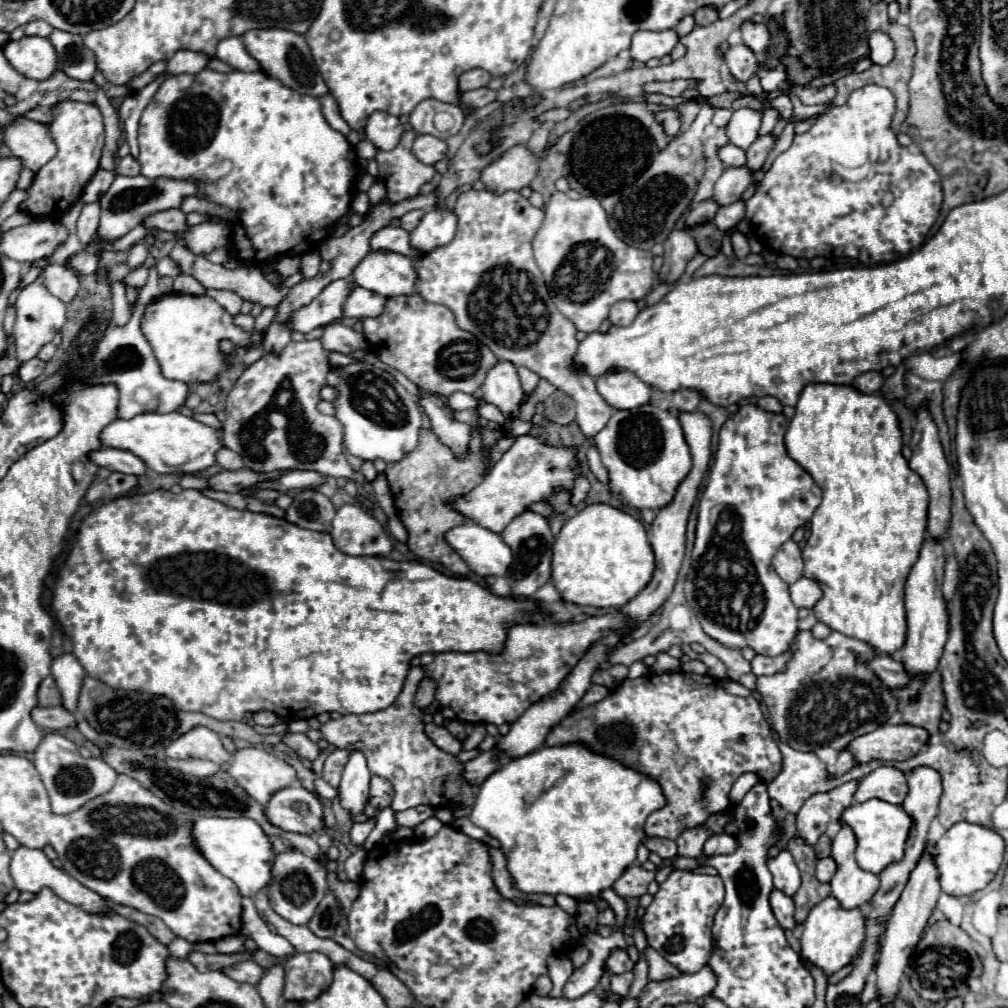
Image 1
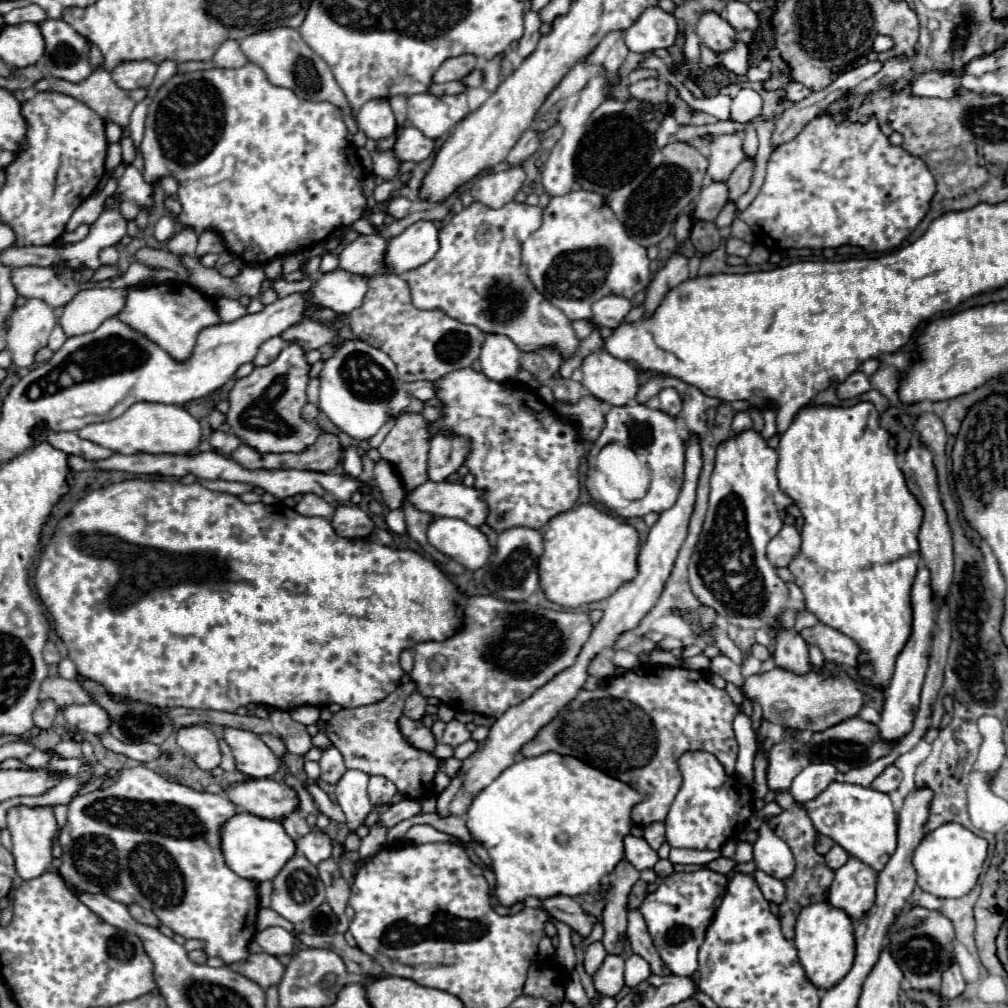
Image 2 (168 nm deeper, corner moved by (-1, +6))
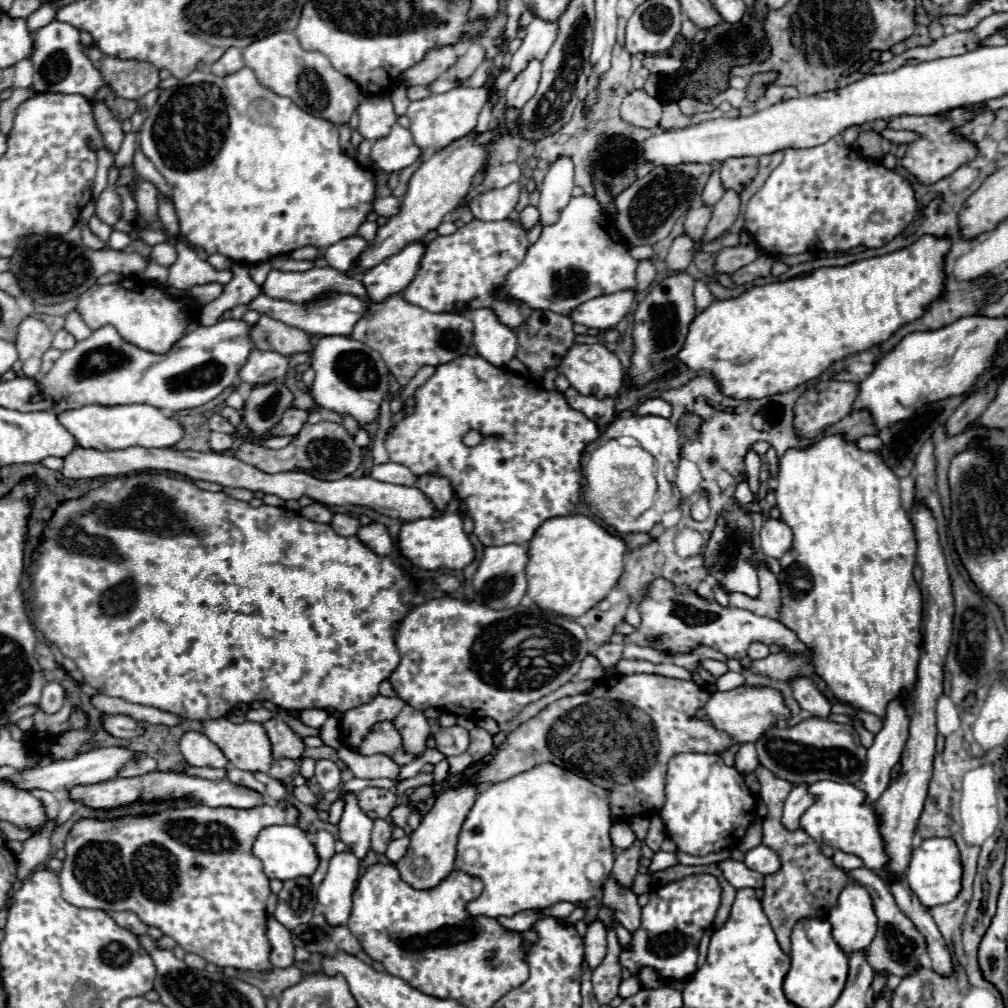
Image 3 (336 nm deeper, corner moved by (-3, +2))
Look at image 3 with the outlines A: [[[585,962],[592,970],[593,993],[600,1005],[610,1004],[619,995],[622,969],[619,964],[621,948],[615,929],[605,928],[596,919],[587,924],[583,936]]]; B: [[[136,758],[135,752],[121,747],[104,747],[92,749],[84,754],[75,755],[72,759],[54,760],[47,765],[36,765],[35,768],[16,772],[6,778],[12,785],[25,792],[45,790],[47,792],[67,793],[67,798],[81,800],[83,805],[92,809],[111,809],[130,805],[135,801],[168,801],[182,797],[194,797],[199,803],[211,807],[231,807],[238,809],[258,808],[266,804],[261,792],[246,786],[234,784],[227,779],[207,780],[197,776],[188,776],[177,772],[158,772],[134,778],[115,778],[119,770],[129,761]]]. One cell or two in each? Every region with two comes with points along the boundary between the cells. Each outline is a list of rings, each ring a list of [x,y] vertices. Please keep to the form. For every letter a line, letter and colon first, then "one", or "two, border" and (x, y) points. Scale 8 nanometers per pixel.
A: two, border (607, 929), (605, 955), (601, 962), (592, 970)
B: two, border (115, 778), (93, 784), (78, 784), (67, 793)

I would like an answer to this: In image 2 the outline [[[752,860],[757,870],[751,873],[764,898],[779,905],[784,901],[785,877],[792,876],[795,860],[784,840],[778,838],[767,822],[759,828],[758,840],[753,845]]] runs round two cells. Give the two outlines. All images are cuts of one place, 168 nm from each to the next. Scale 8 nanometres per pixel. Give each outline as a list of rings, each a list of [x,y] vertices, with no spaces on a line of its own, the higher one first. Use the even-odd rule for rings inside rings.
[[[767,822],[759,828],[758,840],[753,845],[752,860],[758,870],[780,881],[792,876],[795,869],[795,860],[788,844],[774,834]]]
[[[758,869],[754,870],[751,875],[756,880],[757,887],[760,888],[766,900],[769,900],[770,903],[776,903],[776,905],[784,901],[785,887],[783,881],[777,880]]]

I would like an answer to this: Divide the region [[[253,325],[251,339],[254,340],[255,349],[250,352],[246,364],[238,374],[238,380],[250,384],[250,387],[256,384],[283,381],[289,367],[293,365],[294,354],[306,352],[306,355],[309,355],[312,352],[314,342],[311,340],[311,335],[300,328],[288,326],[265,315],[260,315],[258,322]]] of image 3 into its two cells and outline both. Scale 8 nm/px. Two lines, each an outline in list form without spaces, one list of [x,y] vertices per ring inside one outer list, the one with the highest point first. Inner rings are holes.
[[[260,315],[258,322],[253,325],[251,339],[257,350],[274,351],[291,358],[300,352],[306,352],[306,355],[312,352],[314,342],[311,335],[300,328],[288,326],[265,315]]]
[[[254,349],[238,374],[238,380],[250,384],[266,384],[273,381],[283,381],[284,376],[293,365],[293,358],[283,356],[274,351]]]

